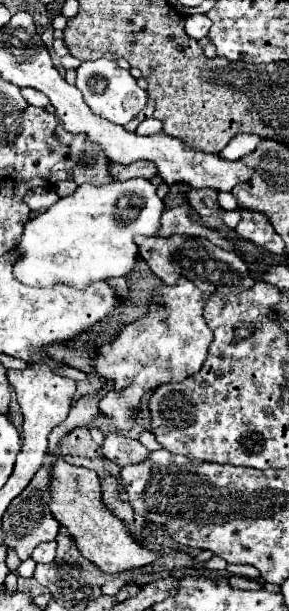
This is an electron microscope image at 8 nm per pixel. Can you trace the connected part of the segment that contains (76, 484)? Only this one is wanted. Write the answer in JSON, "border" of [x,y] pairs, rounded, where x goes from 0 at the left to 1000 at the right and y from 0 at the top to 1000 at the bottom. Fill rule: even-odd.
{"border":[[[190,753],[176,763],[170,831],[190,851],[239,867],[266,900],[370,939],[405,939],[426,933],[509,926],[550,913],[543,903],[488,897],[439,871],[439,861],[363,831],[363,825],[349,822],[343,782],[322,769],[232,759],[225,753]]]}

